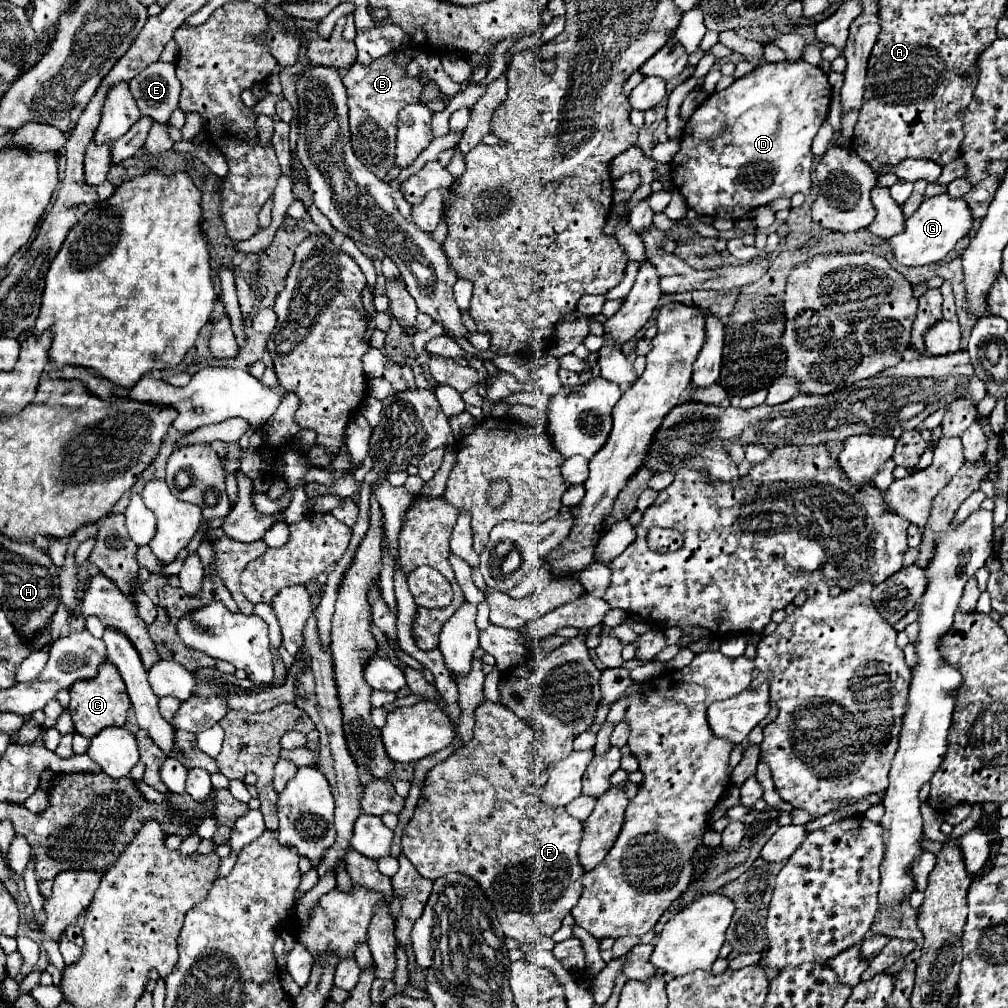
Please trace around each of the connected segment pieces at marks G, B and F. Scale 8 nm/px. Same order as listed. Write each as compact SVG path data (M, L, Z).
M938 194L920 204L920 208L906 218L904 232L892 236L888 240L888 248L894 254L894 258L904 266L924 266L932 262L940 262L954 244L968 234L972 228L972 214L962 198L952 200L948 194Z
M386 54L370 66L356 62L342 80L348 90L352 148L354 152L358 152L362 164L384 180L390 168L394 166L394 140L398 130L396 116L406 104L420 100L420 78L406 78L406 68L396 66L392 62L392 54Z
M486 700L476 710L474 738L426 774L422 798L402 832L402 854L424 878L436 880L460 872L476 880L494 904L504 936L520 944L552 936L582 894L584 868L578 860L582 822L568 816L564 808L552 808L542 802L540 794L548 778L548 768L536 752L534 728L510 708Z

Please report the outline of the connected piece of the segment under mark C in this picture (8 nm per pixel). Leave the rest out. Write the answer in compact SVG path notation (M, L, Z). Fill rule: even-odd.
M104 662L100 666L100 672L96 678L92 680L82 680L82 682L76 682L72 688L70 688L70 716L72 716L72 722L74 722L74 728L78 734L86 736L86 738L92 738L96 736L102 728L108 728L108 726L124 726L126 722L126 714L130 710L130 696L126 692L126 686L124 686L124 680L118 672L118 668L110 662Z

